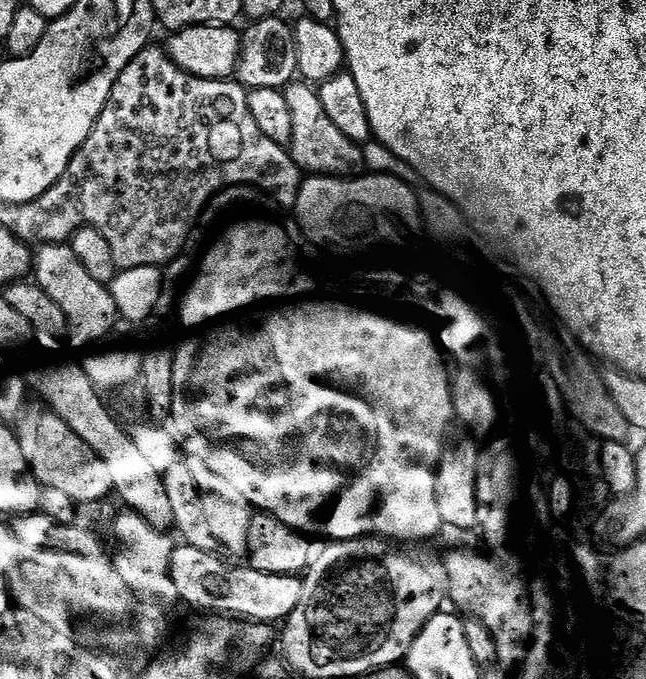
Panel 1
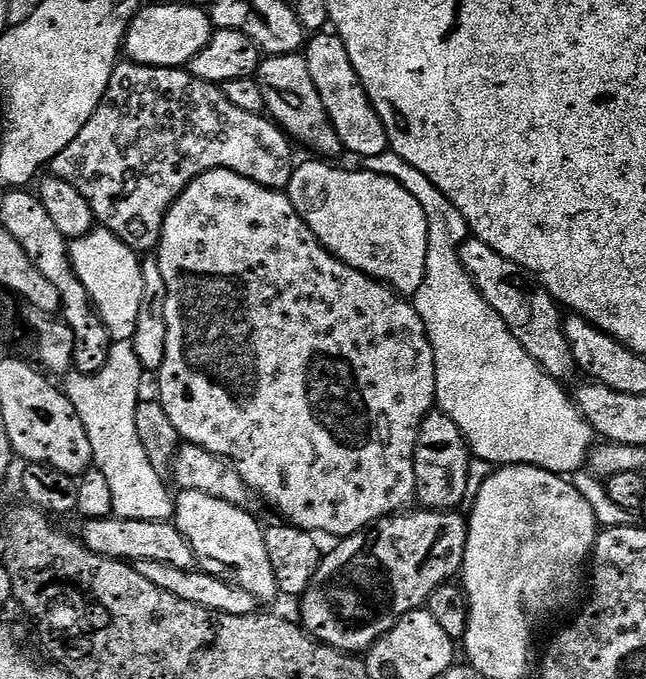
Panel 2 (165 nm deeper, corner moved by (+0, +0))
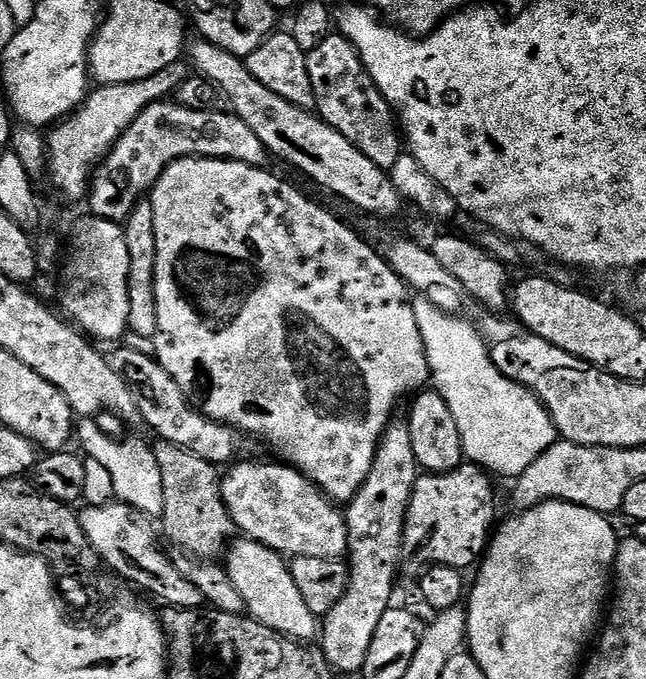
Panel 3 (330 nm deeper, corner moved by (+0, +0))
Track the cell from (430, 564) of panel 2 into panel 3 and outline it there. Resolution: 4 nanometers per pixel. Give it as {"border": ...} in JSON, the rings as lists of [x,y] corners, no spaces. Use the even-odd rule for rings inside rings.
{"border":[[[465,462],[452,472],[422,474],[410,498],[410,506],[404,523],[404,555],[414,567],[455,566],[461,570],[475,565],[483,557],[493,531],[492,519],[496,516],[496,492],[492,489],[493,477],[479,464]]]}

